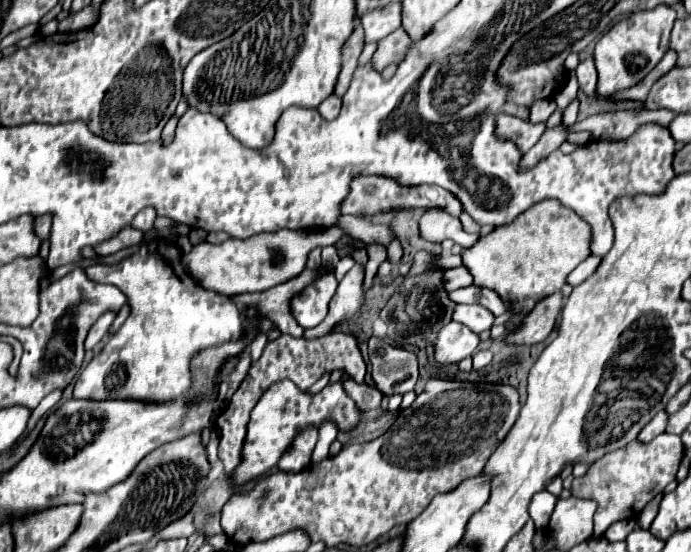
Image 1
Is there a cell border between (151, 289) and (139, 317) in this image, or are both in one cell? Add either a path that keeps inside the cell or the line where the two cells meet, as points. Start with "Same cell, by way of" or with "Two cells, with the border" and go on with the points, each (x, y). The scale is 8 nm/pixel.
Same cell, by way of (140, 303)

